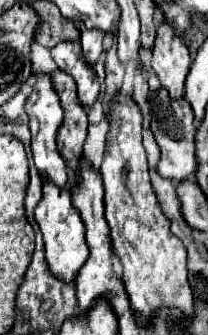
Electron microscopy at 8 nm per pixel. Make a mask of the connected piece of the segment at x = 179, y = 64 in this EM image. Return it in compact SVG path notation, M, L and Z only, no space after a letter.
M161 24L157 28L151 68L173 100L181 100L185 94L185 76L189 72L189 66L191 56L187 46L169 24Z

